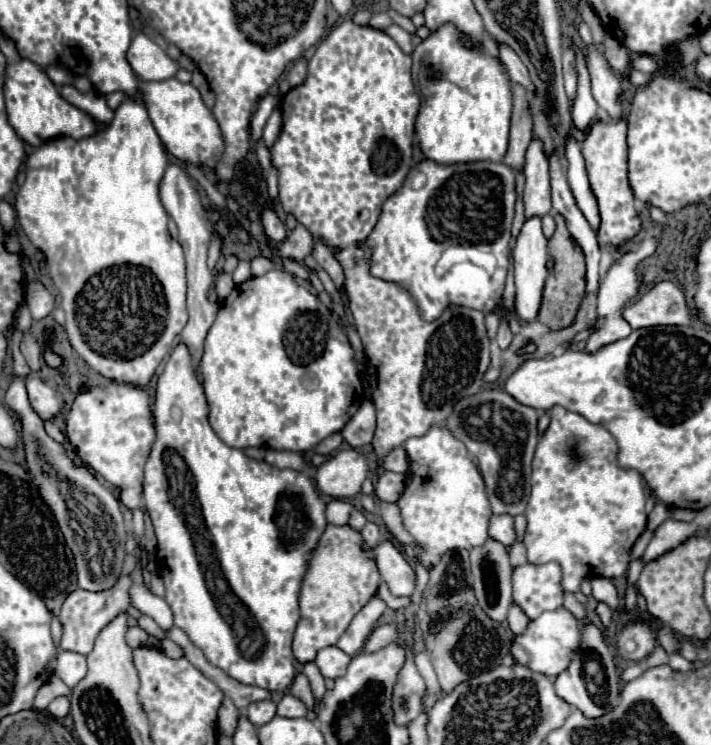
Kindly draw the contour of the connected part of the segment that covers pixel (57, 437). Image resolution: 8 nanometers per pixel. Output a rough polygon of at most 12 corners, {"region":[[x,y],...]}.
{"region":[[44,421],[46,433],[54,441],[64,439],[62,421]]}

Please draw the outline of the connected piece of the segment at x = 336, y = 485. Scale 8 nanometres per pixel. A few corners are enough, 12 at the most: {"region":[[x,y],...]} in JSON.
{"region":[[346,449],[318,467],[324,495],[360,493],[368,475],[362,453]]}

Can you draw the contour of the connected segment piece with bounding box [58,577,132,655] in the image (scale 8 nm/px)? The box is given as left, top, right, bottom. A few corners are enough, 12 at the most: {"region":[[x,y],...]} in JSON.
{"region":[[132,579],[76,589],[58,615],[60,647],[88,655],[98,631],[130,607]]}

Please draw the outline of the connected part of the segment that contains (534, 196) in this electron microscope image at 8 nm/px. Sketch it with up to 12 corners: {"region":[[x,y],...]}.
{"region":[[544,143],[526,149],[526,217],[550,213],[550,177]]}

